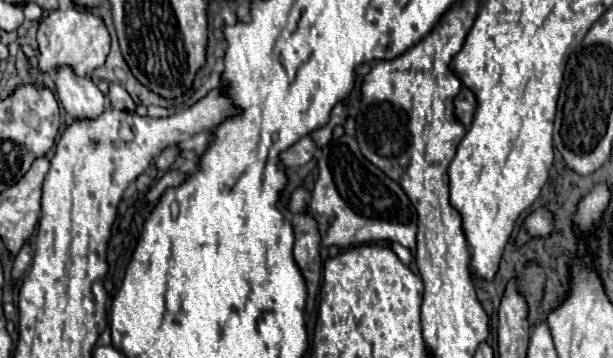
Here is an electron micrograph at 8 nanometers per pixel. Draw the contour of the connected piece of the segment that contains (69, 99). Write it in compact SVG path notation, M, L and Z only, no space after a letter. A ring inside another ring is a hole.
M58 68L56 88L60 104L74 120L94 120L106 110L106 98L96 84L88 76L76 76L70 68Z

